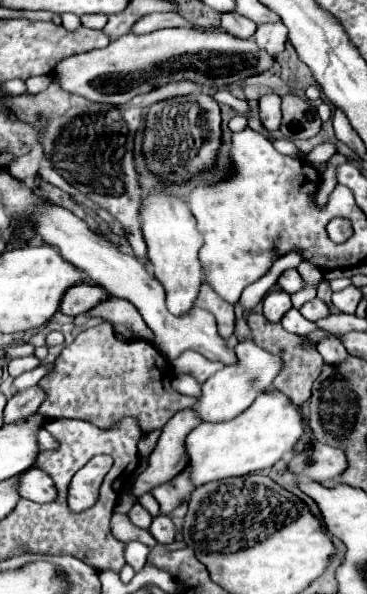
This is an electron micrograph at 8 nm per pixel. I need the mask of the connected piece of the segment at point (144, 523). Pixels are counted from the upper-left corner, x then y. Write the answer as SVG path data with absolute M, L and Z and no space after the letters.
M137 502L133 508L131 508L129 518L135 522L135 526L145 528L145 530L151 526L151 520L153 520L153 516L151 516L147 510L143 510L143 506L139 506L139 502Z

